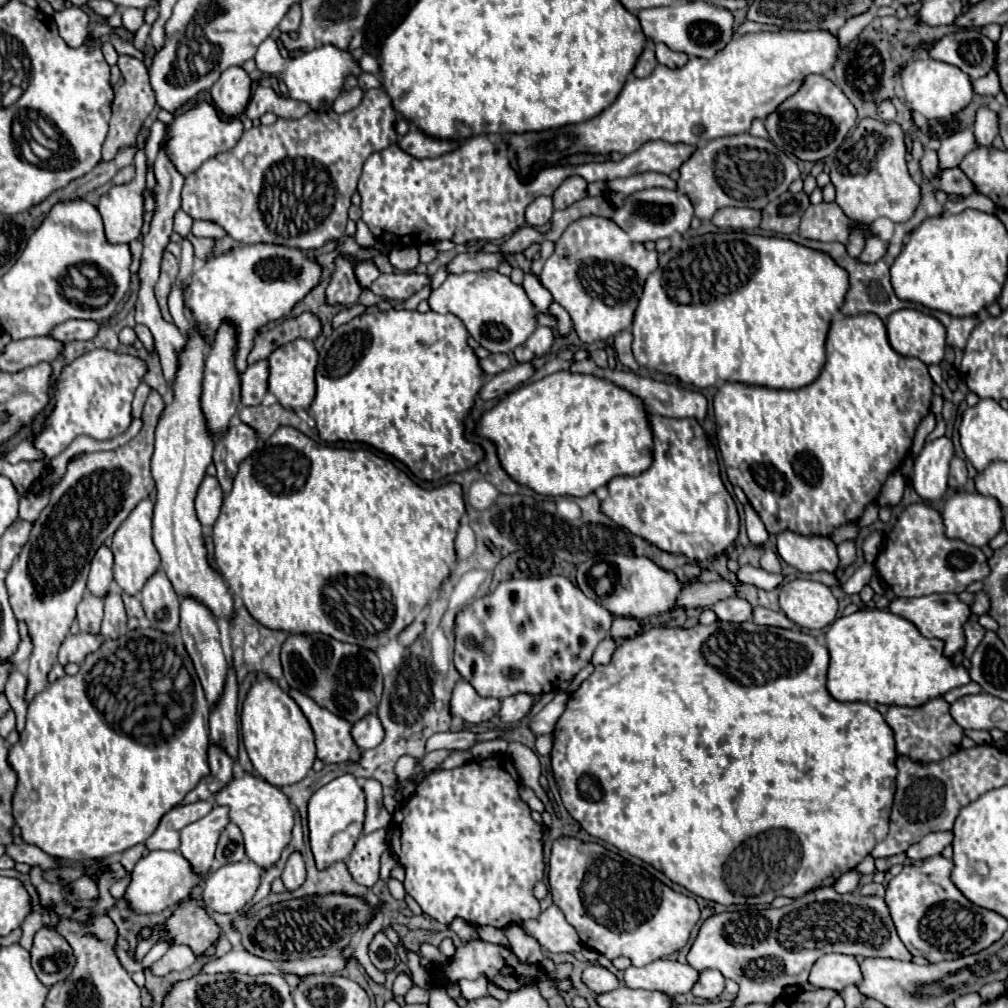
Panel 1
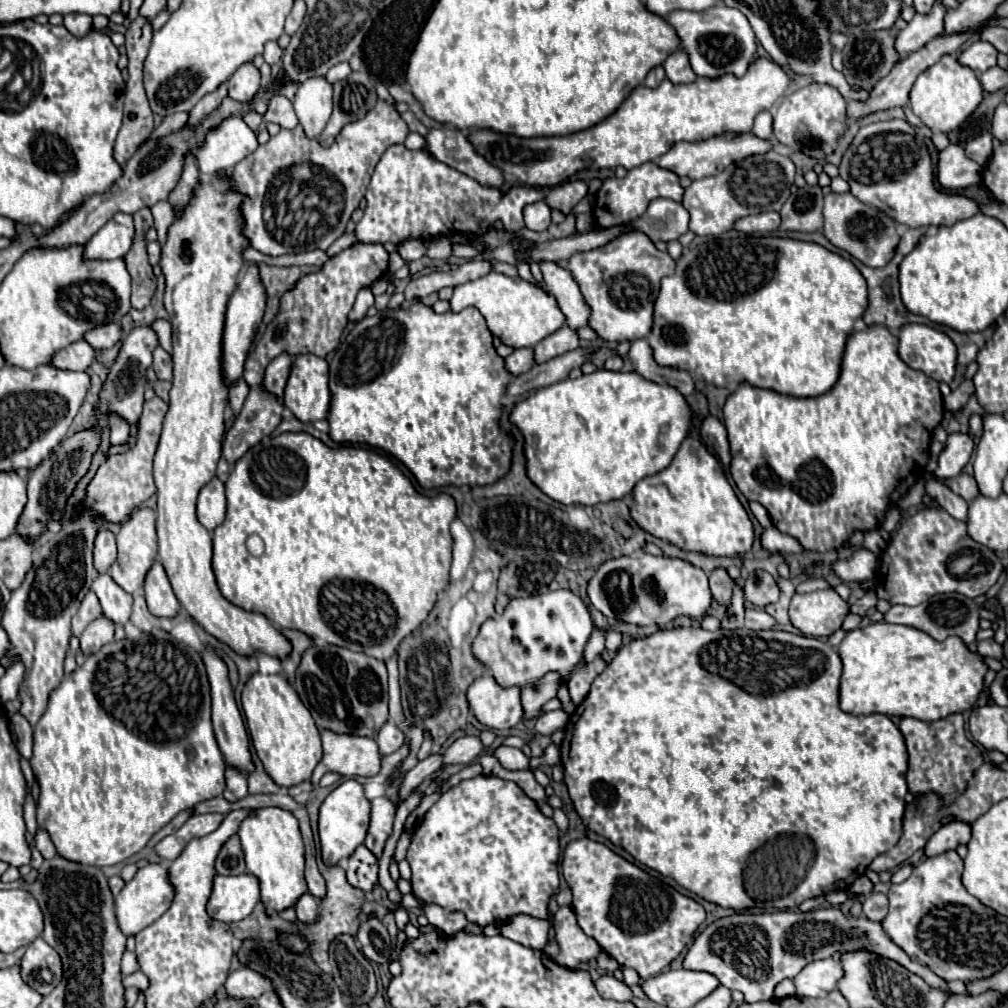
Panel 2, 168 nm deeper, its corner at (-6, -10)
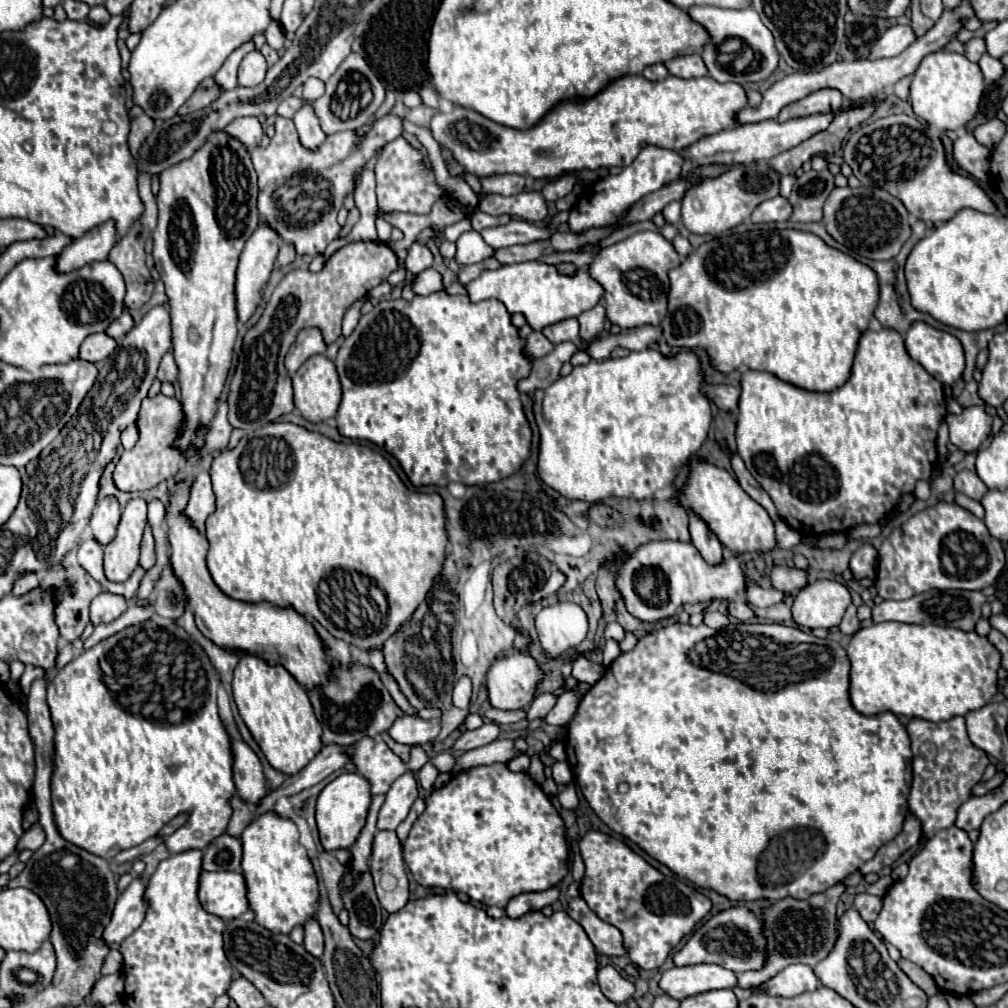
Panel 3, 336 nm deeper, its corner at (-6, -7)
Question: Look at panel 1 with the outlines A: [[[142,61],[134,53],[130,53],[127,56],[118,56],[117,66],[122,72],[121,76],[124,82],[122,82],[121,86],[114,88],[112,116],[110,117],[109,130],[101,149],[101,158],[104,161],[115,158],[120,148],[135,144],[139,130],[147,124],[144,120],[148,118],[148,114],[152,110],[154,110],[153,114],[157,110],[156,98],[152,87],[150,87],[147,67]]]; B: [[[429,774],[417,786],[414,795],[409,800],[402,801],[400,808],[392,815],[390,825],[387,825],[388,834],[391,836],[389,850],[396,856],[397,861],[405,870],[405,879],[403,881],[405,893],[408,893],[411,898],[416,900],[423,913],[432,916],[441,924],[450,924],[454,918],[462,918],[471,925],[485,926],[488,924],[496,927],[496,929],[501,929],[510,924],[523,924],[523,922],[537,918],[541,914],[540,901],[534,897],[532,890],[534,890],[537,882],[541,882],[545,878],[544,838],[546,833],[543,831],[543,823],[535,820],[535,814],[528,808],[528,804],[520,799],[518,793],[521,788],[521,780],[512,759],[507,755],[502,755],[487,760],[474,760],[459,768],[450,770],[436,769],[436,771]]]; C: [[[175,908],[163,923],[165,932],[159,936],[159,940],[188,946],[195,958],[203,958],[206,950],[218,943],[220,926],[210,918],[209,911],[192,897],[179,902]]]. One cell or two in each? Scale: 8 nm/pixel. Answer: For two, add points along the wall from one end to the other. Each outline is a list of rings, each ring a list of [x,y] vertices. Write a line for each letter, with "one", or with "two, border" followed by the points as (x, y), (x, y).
A: one
B: one
C: one

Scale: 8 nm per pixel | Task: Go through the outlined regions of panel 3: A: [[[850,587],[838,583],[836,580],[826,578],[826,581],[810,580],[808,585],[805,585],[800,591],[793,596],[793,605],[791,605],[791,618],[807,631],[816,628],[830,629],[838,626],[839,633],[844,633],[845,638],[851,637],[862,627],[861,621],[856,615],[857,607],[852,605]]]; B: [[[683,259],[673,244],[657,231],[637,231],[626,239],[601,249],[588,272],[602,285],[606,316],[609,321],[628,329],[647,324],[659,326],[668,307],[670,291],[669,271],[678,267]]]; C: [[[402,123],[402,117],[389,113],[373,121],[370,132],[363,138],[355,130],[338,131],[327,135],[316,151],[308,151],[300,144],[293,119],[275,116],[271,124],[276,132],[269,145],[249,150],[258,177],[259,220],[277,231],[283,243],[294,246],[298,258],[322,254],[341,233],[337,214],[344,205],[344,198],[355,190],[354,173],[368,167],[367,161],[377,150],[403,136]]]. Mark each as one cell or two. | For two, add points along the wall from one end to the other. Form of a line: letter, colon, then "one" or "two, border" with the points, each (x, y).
A: two, border (851, 604), (844, 611), (839, 625)
B: one
C: one

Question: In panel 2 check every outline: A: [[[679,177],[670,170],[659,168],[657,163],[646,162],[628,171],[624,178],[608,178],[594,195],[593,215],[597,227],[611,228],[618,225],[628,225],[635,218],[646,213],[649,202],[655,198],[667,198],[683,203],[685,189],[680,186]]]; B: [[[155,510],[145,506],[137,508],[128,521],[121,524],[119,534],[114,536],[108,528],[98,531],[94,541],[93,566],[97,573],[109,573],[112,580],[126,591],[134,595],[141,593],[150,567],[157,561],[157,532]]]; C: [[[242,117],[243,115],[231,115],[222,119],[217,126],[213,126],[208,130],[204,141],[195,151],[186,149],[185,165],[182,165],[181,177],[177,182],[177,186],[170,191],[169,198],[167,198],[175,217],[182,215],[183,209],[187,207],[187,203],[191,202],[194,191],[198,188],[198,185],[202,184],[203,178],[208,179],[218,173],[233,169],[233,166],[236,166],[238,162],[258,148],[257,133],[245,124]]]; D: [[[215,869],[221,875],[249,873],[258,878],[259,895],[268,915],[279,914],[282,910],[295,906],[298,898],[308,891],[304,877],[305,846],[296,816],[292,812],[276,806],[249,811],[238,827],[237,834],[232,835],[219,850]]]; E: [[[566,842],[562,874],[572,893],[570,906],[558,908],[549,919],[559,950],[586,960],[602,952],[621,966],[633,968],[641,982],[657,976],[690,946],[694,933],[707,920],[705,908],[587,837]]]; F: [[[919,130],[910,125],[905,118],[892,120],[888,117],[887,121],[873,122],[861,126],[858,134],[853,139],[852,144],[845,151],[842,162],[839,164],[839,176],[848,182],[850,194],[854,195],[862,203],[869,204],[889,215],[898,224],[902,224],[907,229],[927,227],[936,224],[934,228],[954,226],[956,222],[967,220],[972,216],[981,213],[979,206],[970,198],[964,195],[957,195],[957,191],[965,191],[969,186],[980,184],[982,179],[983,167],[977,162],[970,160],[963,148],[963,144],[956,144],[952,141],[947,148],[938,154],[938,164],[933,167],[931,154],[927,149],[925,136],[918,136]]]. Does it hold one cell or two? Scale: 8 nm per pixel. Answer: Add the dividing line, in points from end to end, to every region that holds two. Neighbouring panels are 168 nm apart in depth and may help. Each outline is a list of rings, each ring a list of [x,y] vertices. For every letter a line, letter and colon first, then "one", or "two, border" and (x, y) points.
A: one
B: two, border (115, 536), (116, 557), (109, 568), (109, 572)
C: two, border (193, 151), (196, 167), (202, 178)
D: two, border (237, 834), (242, 853), (247, 872)
E: two, border (570, 905), (577, 925), (603, 951)
F: two, border (934, 168), (935, 183), (945, 191), (955, 192)

